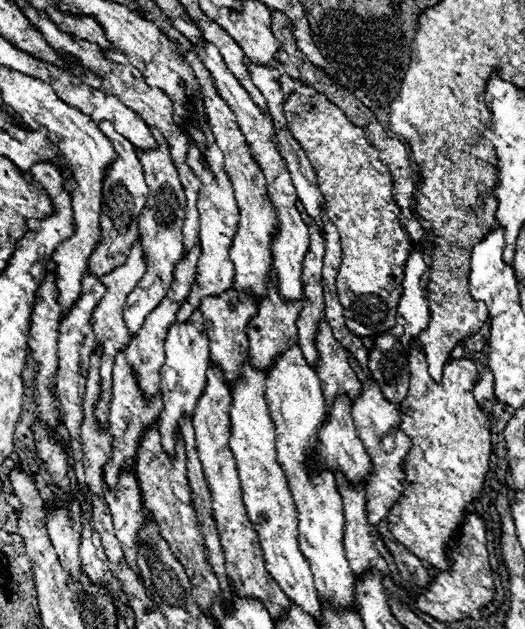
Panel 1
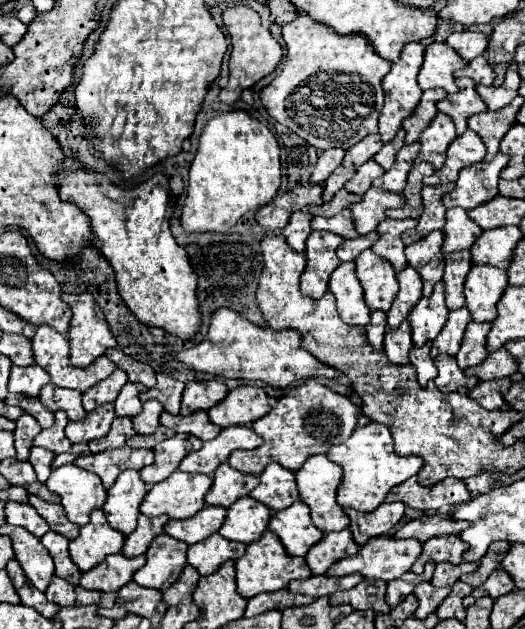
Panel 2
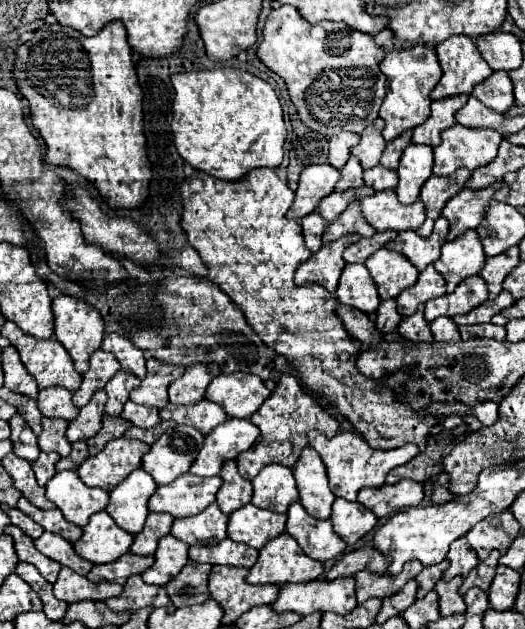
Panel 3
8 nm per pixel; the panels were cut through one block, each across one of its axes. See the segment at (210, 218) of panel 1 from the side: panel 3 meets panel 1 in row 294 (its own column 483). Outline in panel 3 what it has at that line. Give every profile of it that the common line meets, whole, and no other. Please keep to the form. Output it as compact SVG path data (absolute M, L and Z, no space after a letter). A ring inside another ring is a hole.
M492 184L482 190L462 188L456 196L448 200L448 204L442 208L442 216L450 222L448 240L454 240L466 230L478 228L478 224L484 220L484 208L498 188L500 184Z

